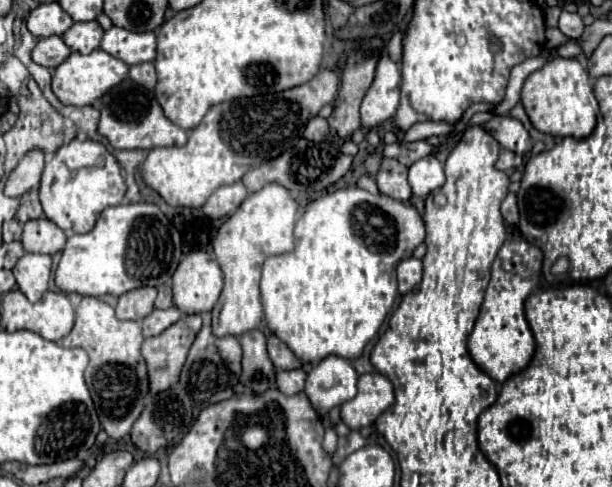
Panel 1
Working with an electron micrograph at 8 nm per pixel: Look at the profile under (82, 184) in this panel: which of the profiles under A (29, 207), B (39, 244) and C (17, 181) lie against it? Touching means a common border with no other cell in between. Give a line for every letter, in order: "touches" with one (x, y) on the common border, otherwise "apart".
A: touches (40, 202)
B: touches (56, 224)
C: touches (42, 172)

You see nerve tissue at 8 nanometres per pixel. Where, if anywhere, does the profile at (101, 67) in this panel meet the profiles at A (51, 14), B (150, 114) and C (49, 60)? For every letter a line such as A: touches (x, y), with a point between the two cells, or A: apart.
A: apart
B: touches (112, 88)
C: touches (63, 60)

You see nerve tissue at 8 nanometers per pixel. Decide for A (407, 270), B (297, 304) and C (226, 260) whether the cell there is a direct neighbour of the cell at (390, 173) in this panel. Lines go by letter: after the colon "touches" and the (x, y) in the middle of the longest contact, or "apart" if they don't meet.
A: apart
B: touches (394, 198)
C: apart

